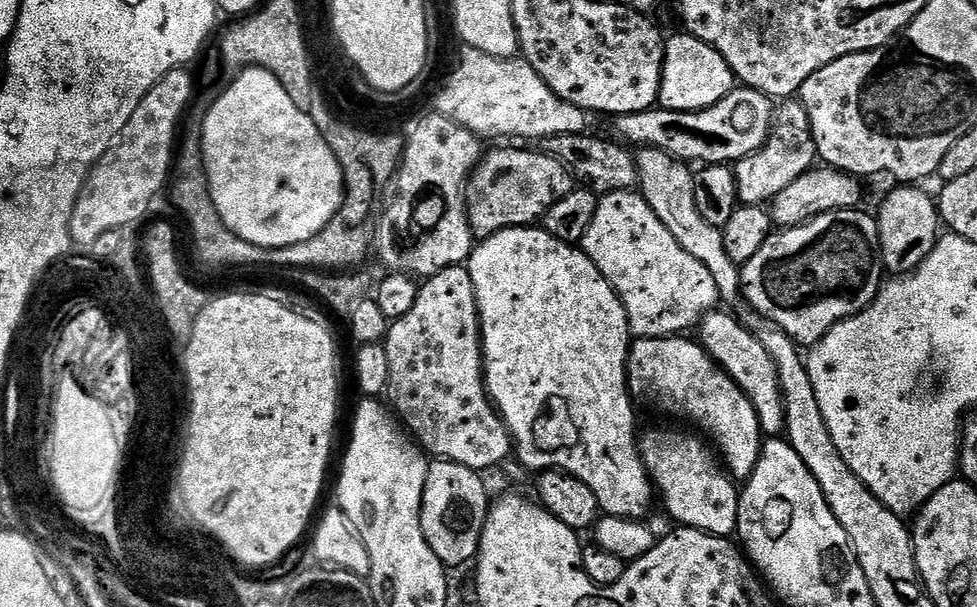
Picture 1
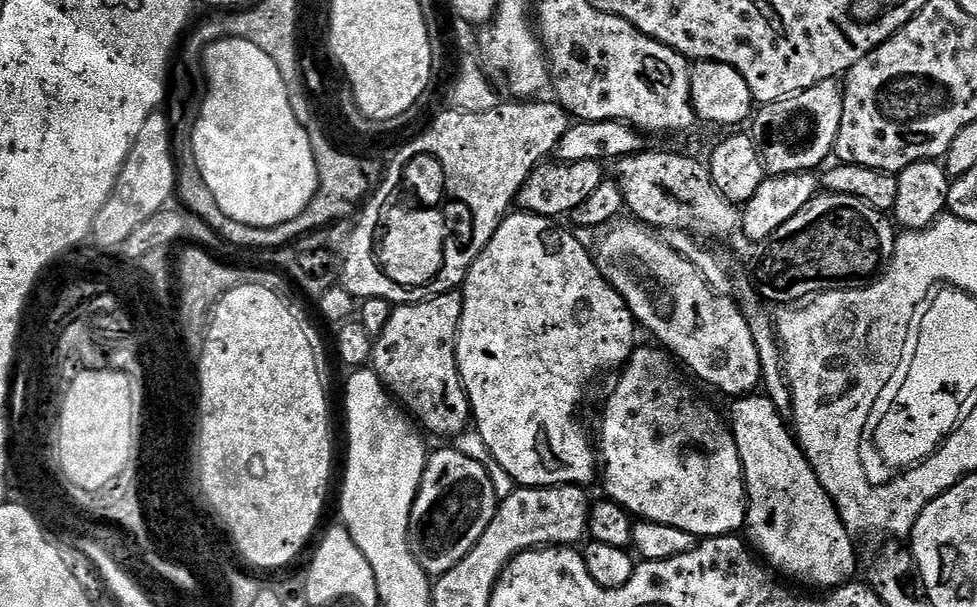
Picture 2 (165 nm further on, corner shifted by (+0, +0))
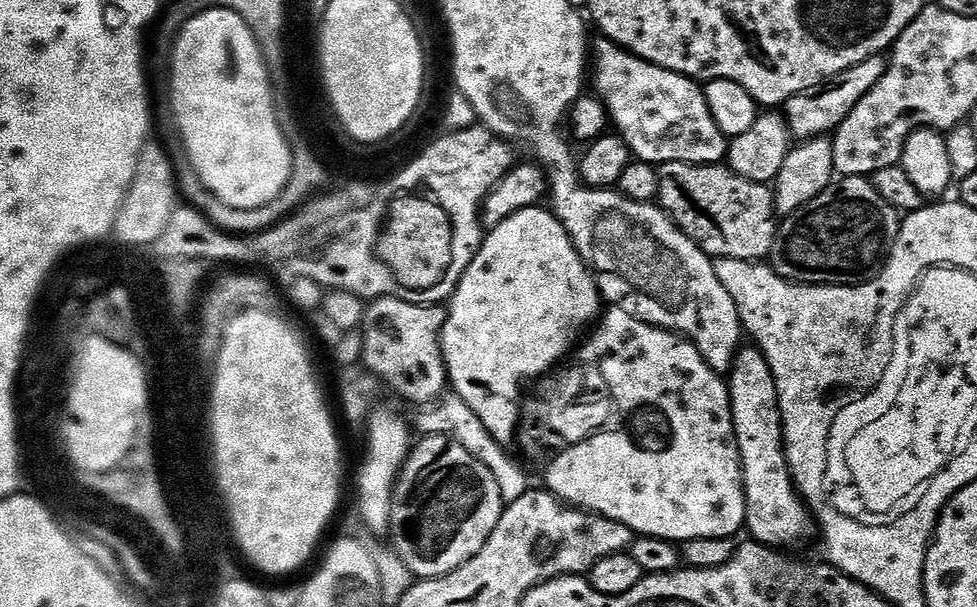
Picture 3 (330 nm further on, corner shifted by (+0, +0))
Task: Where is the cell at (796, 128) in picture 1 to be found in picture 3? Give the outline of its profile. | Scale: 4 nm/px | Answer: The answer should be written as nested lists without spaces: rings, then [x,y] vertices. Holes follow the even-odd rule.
[[[883,55],[871,56],[869,60],[858,62],[858,66],[850,66],[850,70],[842,70],[842,74],[834,74],[816,88],[794,94],[794,98],[782,105],[782,115],[789,133],[800,142],[835,133],[850,110],[858,106],[858,102],[876,85],[878,78],[882,78],[887,68],[888,61]]]

